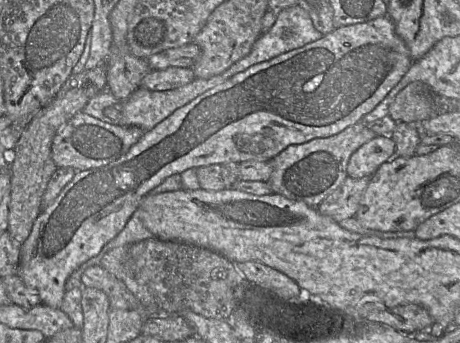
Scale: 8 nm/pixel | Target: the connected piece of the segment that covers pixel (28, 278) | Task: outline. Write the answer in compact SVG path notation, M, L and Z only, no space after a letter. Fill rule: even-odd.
M383 16L369 22L334 28L333 31L314 42L280 54L268 61L252 65L246 70L234 74L223 83L208 89L186 105L175 110L153 129L146 131L138 142L118 159L104 166L77 171L56 199L42 210L34 221L29 236L21 245L17 274L30 289L39 295L42 304L52 308L59 308L66 292L65 283L70 274L81 264L96 256L101 249L124 228L129 218L139 207L141 200L167 177L174 174L181 174L190 168L198 168L211 164L227 162L240 163L247 160L272 160L289 145L302 144L315 138L326 138L335 135L347 127L361 122L363 116L371 112L401 80L409 70L412 62L413 60L409 49L404 41L396 34L393 22L388 16Z

